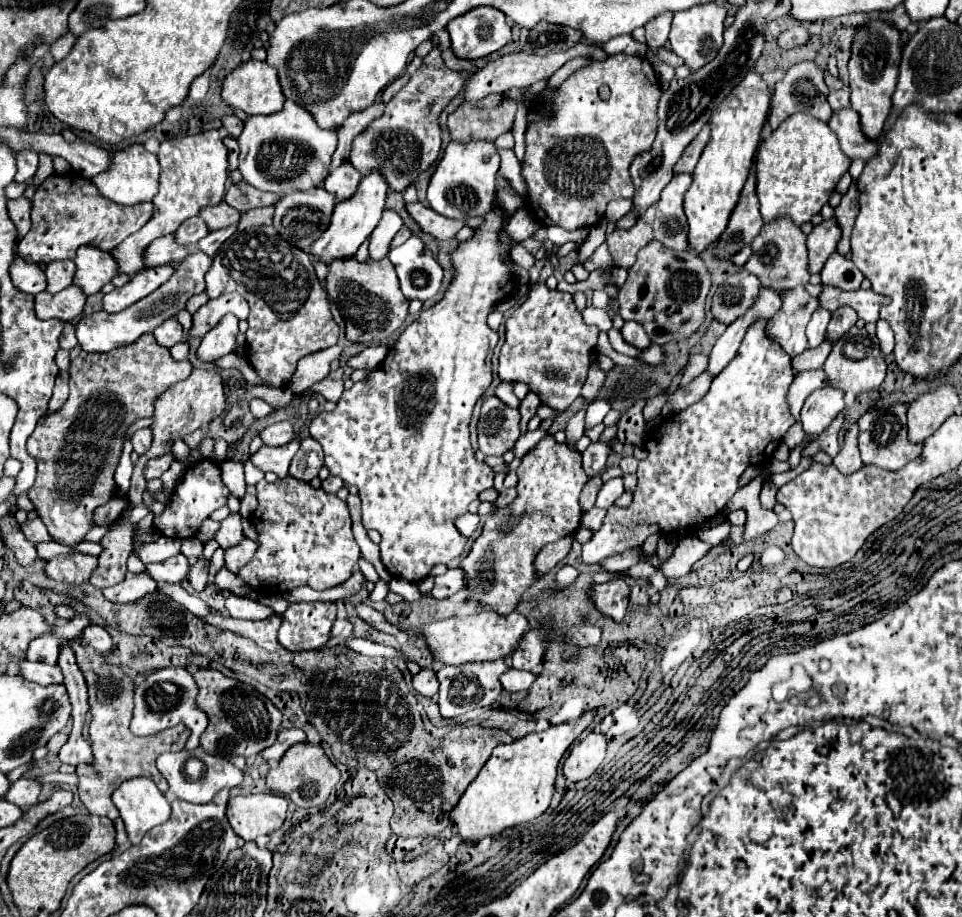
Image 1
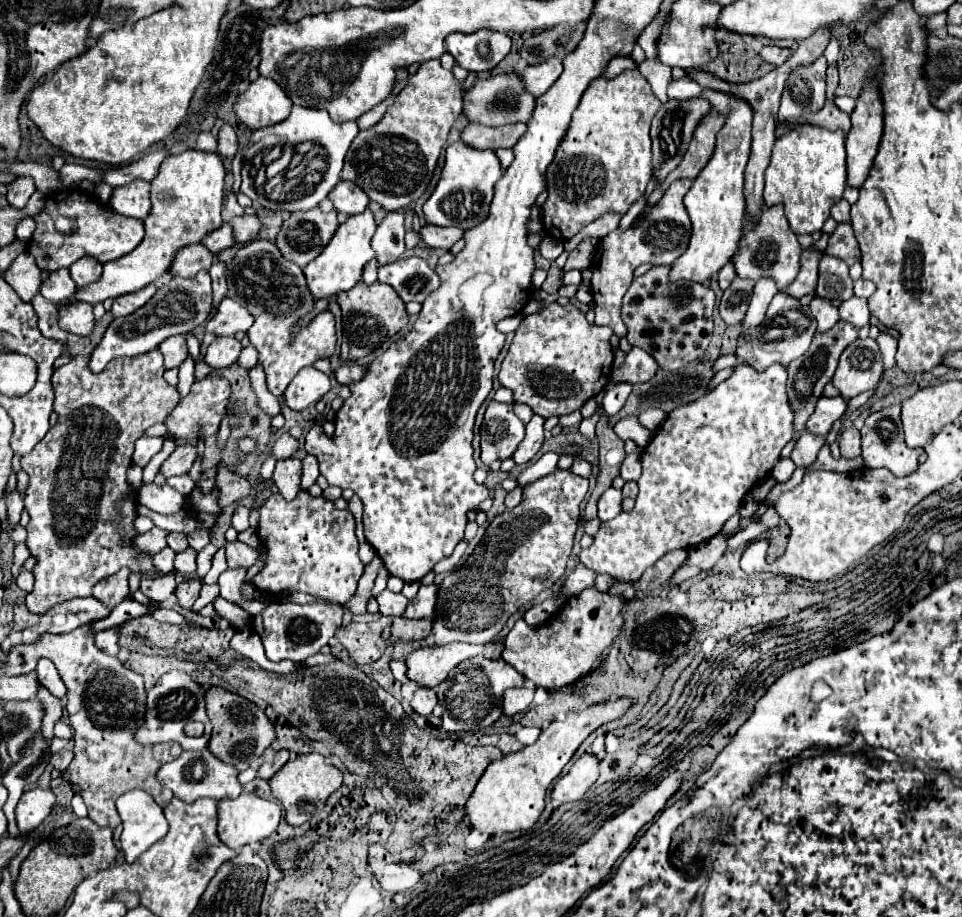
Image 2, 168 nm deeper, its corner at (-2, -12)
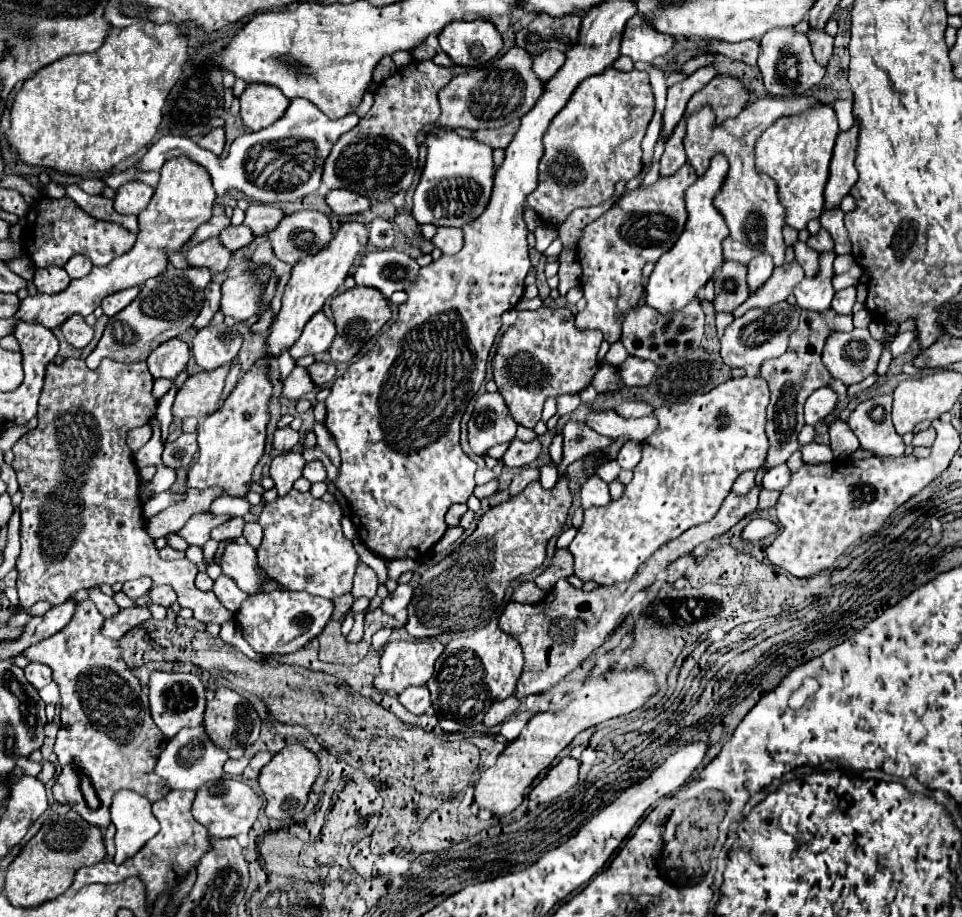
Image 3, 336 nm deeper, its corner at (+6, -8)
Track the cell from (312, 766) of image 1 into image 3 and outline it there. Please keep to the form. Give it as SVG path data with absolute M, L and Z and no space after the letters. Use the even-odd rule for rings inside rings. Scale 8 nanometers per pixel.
M289 744L281 752L273 754L271 762L261 770L257 782L265 796L265 816L273 820L287 820L301 812L307 804L307 794L319 774L319 760L301 744Z

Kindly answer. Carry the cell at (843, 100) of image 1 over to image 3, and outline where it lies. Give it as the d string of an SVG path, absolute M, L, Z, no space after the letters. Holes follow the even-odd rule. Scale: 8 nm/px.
M809 30L807 32L809 36L809 42L811 42L811 50L817 58L817 62L821 62L821 66L827 66L827 60L831 58L833 54L833 38L823 30Z

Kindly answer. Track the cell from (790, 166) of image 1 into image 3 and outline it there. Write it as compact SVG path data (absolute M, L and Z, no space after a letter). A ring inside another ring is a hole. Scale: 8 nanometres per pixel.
M817 104L807 112L779 118L755 142L755 166L775 180L779 202L787 208L787 224L797 230L807 228L807 222L823 212L823 190L837 134L839 126L833 106Z

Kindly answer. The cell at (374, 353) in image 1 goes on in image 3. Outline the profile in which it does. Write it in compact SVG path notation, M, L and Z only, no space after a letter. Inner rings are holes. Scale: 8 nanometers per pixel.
M313 362L309 368L307 368L311 380L315 382L315 386L323 386L323 384L329 384L333 378L335 378L335 364L329 362L329 364L323 364L323 362Z

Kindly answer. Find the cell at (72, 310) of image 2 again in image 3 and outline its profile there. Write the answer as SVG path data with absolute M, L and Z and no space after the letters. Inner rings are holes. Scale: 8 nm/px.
M79 314L69 318L69 320L65 320L61 324L61 332L63 332L65 340L69 340L69 344L73 348L79 348L79 350L85 348L93 340L93 328Z

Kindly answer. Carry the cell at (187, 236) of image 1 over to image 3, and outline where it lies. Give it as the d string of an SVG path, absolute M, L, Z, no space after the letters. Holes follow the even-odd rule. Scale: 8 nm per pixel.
M245 224L225 228L225 230L219 234L219 238L221 238L221 242L225 242L225 246L227 246L229 250L245 248L245 246L249 246L249 244L255 240L251 228L245 226Z

